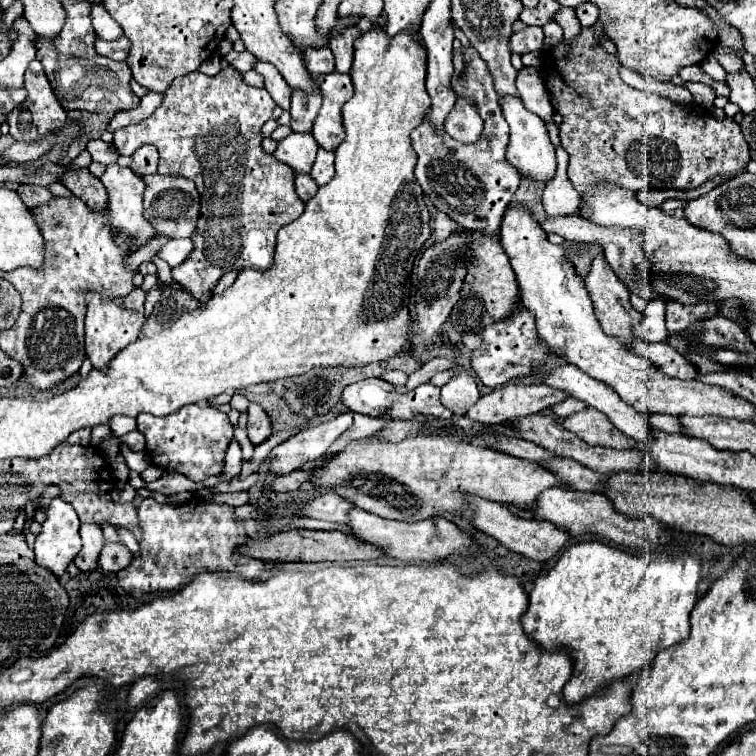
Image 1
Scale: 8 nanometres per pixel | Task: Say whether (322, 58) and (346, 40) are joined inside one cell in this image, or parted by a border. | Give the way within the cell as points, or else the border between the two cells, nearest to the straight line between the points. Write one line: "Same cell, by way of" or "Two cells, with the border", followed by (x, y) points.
Two cells, with the border (328, 47), (330, 48), (330, 51), (333, 53), (336, 71)

